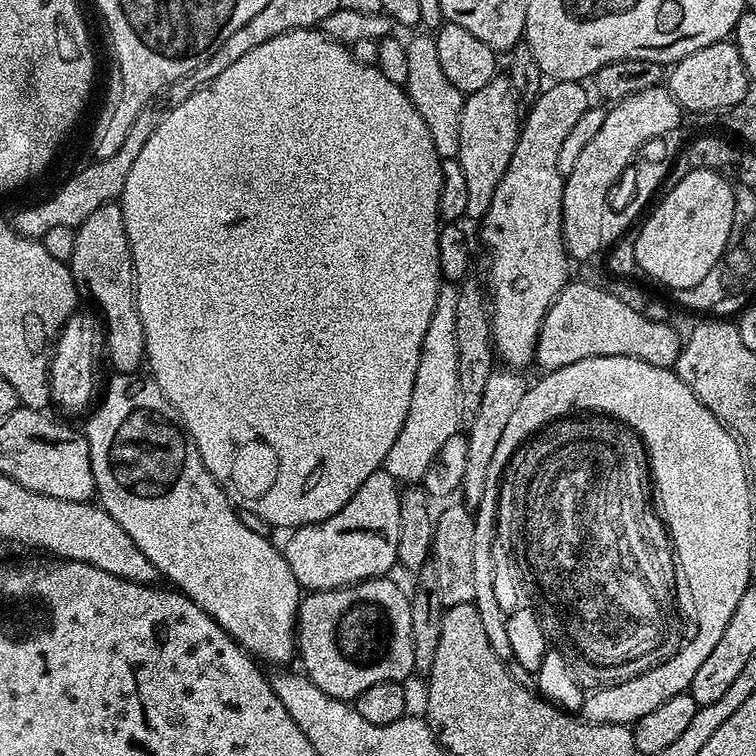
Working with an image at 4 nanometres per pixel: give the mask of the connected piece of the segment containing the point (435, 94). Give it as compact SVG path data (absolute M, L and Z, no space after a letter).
M431 35L416 36L412 41L407 41L406 47L408 49L406 62L409 66L406 85L408 97L414 102L418 114L422 114L422 118L426 122L426 130L430 130L430 138L434 138L434 150L438 150L438 154L442 158L455 157L460 150L460 115L465 93L460 92L458 86L454 86L454 82L450 82L450 78L446 78L446 73L442 71L442 65L438 62L438 46Z

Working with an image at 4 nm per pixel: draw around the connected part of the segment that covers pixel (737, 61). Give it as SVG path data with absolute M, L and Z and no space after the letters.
M726 39L702 46L702 50L694 50L694 54L686 54L686 58L677 60L667 73L666 87L685 113L703 114L722 106L745 103L749 99L750 81L742 66L738 46L731 39Z

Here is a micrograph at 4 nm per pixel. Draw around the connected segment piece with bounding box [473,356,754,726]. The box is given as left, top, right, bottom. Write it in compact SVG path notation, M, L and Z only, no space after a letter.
M595 356L582 358L570 366L562 366L553 372L544 372L537 384L529 383L522 394L522 402L507 419L503 433L499 435L494 458L490 461L485 475L484 489L480 502L475 506L473 535L473 579L474 600L478 614L481 615L482 628L489 639L490 648L500 661L507 663L508 673L515 681L526 684L532 674L513 660L508 635L506 633L507 615L500 610L494 593L494 578L498 563L494 560L496 551L498 498L500 479L504 477L504 467L510 462L517 448L525 440L536 435L546 424L567 417L577 410L591 410L596 414L607 414L625 424L644 441L646 464L650 469L650 480L656 483L654 507L670 537L670 547L674 553L674 592L696 619L696 633L677 650L673 656L665 658L653 668L637 671L627 678L608 682L605 688L596 688L585 695L579 708L579 715L589 724L626 724L634 725L646 714L658 710L662 702L670 702L678 694L688 692L694 682L694 674L706 662L706 657L718 646L722 634L734 614L734 609L742 599L742 594L753 583L752 580L752 496L753 489L748 486L748 470L744 466L744 454L739 440L724 427L717 416L710 414L702 402L677 378L670 368L650 366L629 356Z

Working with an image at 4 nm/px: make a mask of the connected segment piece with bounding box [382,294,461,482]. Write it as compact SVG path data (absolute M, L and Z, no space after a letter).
M440 295L434 312L430 314L430 324L426 326L426 336L422 338L422 350L418 358L418 374L414 374L414 390L410 394L410 410L382 465L383 471L391 474L398 482L420 482L446 438L461 431L458 341L455 330L457 305L455 295Z

